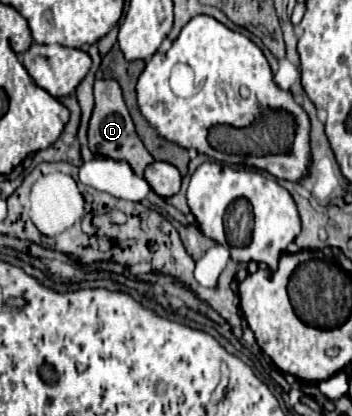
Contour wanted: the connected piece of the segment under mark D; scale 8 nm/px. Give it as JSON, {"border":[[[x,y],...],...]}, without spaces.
{"border":[[[97,80],[95,82],[95,108],[93,116],[89,120],[89,148],[97,156],[109,156],[115,160],[125,160],[129,166],[143,176],[143,170],[153,162],[153,156],[147,152],[147,148],[141,144],[131,114],[125,106],[121,86],[117,80]]]}

